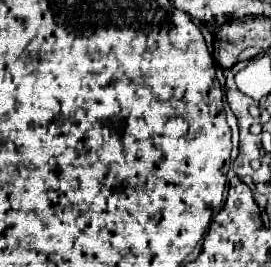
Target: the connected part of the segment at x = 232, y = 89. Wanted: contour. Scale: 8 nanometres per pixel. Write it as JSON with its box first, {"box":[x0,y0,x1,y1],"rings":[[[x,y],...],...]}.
{"box":[224,70,254,149],"rings":[[[225,70],[224,74],[226,77],[225,94],[226,97],[228,97],[228,103],[230,103],[230,108],[238,119],[238,126],[240,127],[240,149],[240,147],[244,147],[242,141],[248,139],[248,137],[252,137],[252,135],[248,133],[248,127],[253,124],[254,120],[252,120],[249,113],[249,107],[254,104],[254,101],[242,93],[242,91],[238,90],[233,80],[233,72]]]}

